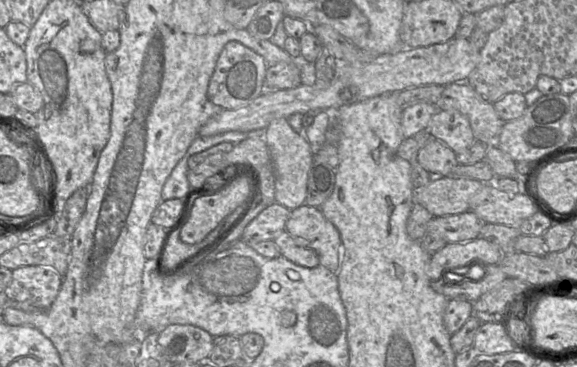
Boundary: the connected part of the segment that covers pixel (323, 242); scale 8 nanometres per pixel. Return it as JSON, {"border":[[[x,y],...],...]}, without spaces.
{"border":[[[301,205],[291,211],[285,230],[304,239],[319,257],[320,266],[337,273],[341,265],[343,244],[337,228],[318,207]]]}

